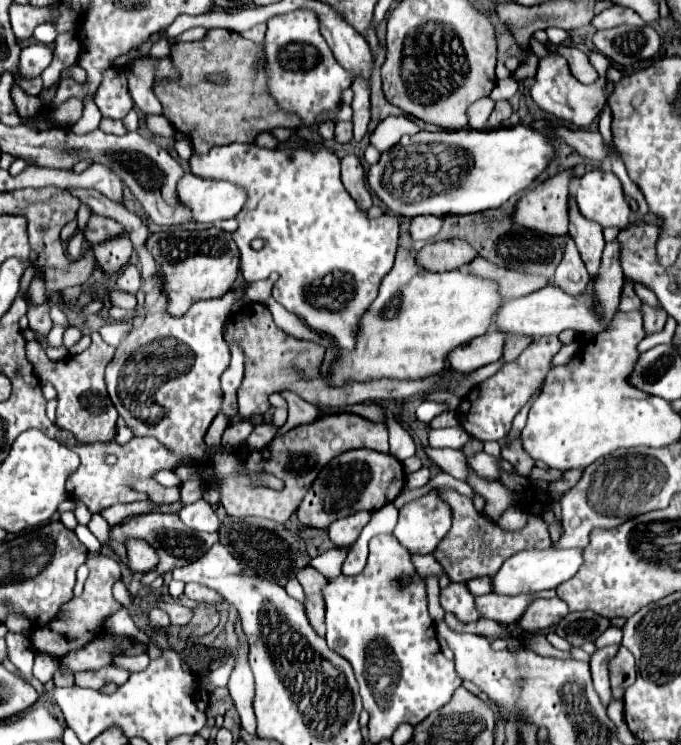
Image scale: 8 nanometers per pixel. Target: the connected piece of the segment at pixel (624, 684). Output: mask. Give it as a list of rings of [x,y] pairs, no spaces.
[[[619,646],[617,656],[609,662],[609,672],[611,672],[613,698],[623,698],[625,690],[635,680],[635,658],[625,646]]]

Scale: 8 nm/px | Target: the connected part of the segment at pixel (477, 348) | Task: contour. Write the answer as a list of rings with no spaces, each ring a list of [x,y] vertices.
[[[489,330],[469,340],[469,344],[461,344],[461,348],[455,348],[449,354],[449,360],[445,360],[445,364],[447,368],[453,368],[453,372],[467,374],[489,362],[497,362],[501,358],[505,338],[507,334],[499,330]]]

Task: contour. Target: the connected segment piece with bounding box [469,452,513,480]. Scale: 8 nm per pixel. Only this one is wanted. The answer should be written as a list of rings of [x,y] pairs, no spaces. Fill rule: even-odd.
[[[479,452],[475,458],[469,458],[469,464],[471,468],[483,476],[483,478],[489,478],[489,480],[497,480],[499,478],[499,472],[505,470],[505,472],[513,472],[513,466],[503,462],[503,460],[495,460],[493,456],[485,454],[485,452]]]

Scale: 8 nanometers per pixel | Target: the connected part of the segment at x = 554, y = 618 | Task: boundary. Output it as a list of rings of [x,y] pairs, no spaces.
[[[537,598],[533,600],[533,604],[529,604],[529,608],[523,612],[521,620],[517,620],[517,624],[523,630],[545,630],[549,626],[559,624],[561,616],[565,616],[569,612],[567,604],[561,602],[559,598]]]

